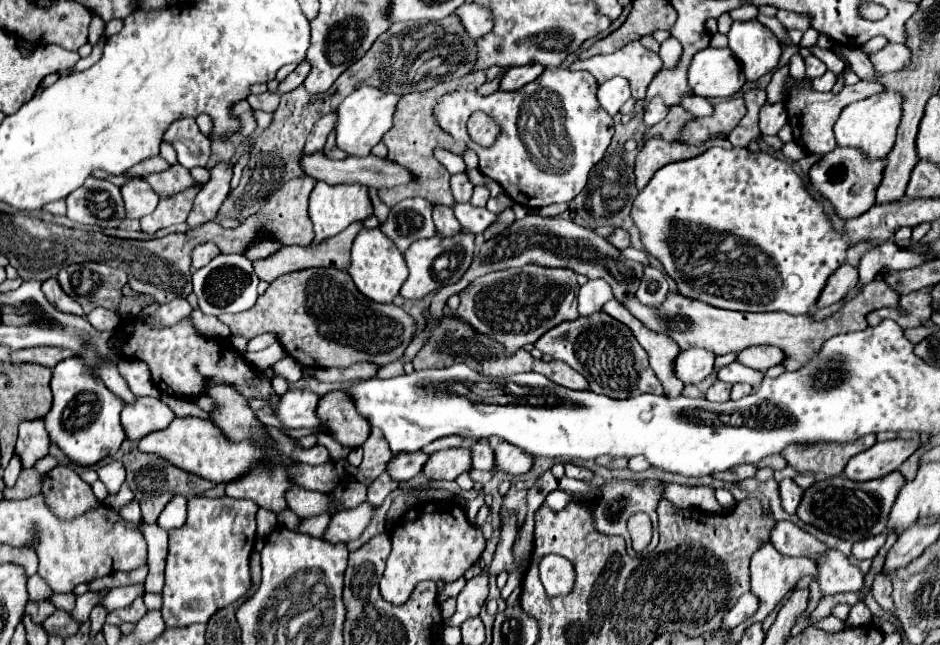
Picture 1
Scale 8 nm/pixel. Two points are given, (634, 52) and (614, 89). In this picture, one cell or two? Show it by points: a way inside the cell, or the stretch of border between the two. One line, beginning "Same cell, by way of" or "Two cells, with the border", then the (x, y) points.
Two cells, with the border (599, 86), (602, 83), (605, 83), (606, 81), (613, 79), (614, 77), (624, 77), (624, 79), (628, 80), (631, 97)

